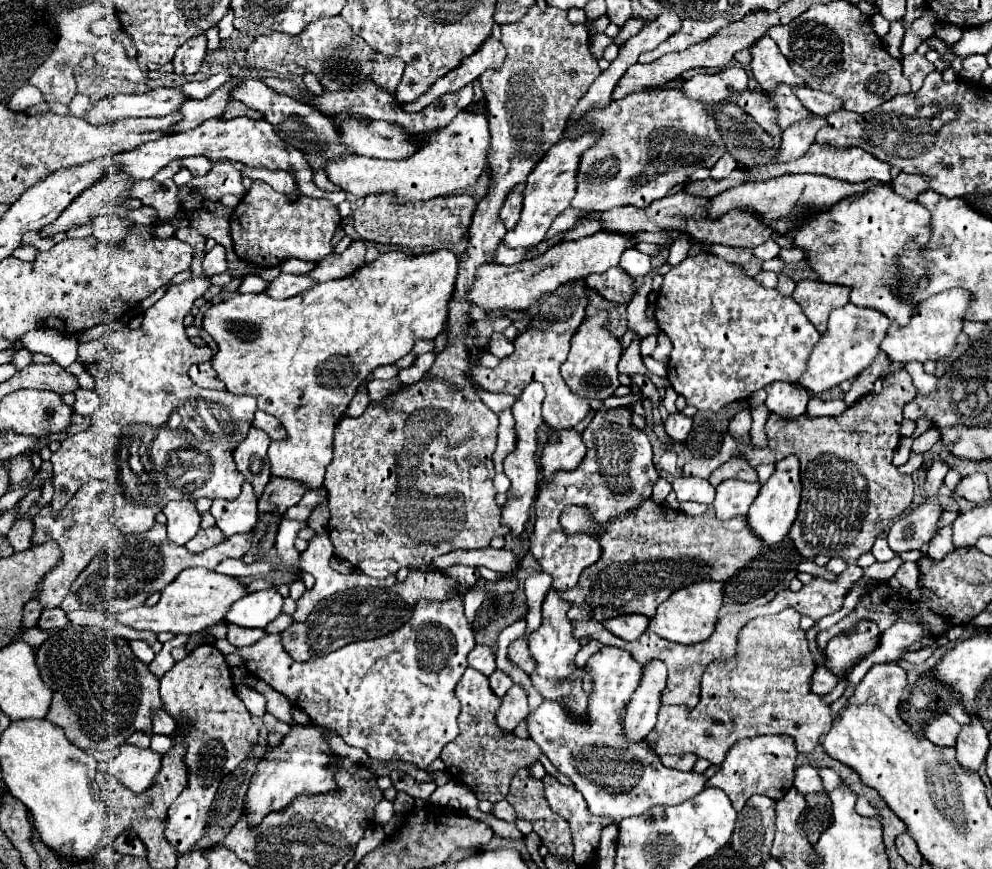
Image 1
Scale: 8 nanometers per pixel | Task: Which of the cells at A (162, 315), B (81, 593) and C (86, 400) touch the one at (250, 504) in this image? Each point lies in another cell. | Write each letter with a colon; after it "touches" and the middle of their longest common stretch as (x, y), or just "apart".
A: touches (233, 499)
B: touches (239, 533)
C: apart

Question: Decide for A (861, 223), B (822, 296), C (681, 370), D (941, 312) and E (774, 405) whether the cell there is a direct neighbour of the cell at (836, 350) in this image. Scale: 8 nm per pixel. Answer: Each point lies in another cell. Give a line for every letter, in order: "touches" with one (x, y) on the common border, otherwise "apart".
A: touches (871, 308)
B: touches (829, 315)
C: touches (807, 357)
D: touches (883, 337)
E: touches (802, 388)

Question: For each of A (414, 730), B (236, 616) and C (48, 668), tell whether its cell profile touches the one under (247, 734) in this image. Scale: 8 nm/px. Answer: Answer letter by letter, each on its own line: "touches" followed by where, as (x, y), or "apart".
A: touches (218, 649)
B: apart
C: touches (160, 694)

